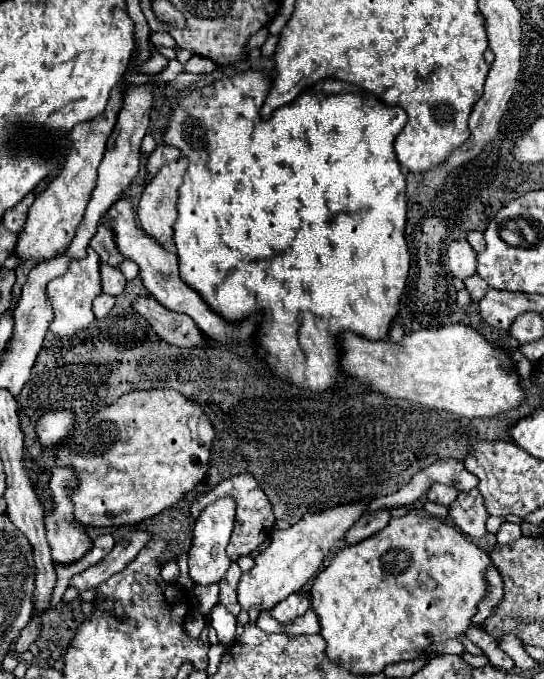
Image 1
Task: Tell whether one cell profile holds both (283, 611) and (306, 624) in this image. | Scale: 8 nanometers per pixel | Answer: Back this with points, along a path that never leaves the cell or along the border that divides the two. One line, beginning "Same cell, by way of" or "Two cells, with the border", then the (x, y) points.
Two cells, with the border (281, 622), (296, 619), (297, 617), (304, 615), (310, 608), (312, 608)

